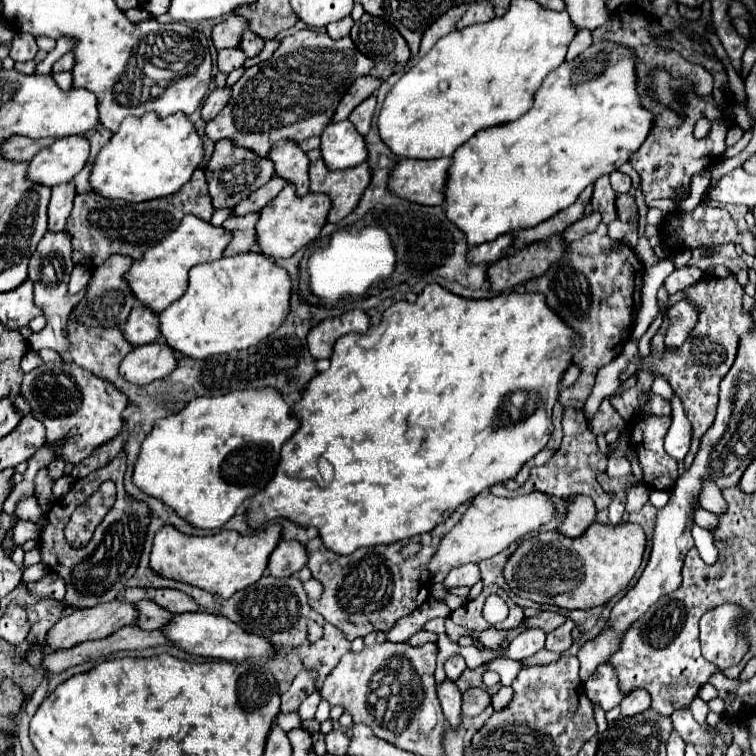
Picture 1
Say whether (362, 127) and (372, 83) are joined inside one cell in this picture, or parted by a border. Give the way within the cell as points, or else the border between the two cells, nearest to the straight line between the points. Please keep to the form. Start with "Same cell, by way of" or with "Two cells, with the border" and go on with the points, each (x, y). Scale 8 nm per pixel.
Two cells, with the border (347, 120), (350, 113), (358, 105), (361, 105), (362, 101), (376, 93)

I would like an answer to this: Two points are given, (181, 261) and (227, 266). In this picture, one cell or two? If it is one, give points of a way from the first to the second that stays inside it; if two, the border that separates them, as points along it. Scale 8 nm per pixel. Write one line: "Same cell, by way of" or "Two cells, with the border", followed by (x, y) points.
Two cells, with the border (158, 314), (167, 309), (168, 305), (171, 305), (178, 297), (184, 294), (192, 267), (202, 263), (217, 261), (223, 256)

